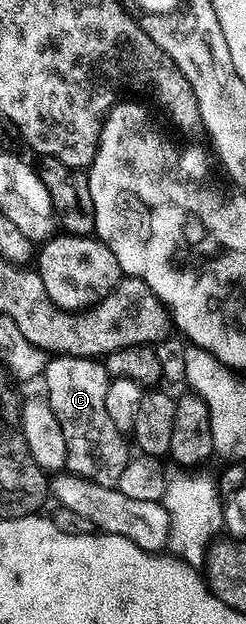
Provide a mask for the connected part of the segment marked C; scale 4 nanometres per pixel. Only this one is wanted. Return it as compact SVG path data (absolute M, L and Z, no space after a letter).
M54 356L47 361L44 375L48 384L48 400L52 404L52 412L60 420L60 428L64 428L64 444L66 445L66 470L80 478L87 478L96 484L110 486L115 483L122 471L125 457L131 447L127 435L121 434L112 424L108 416L108 408L104 404L104 396L108 396L111 377L106 373L106 367L101 361L93 358L72 358L69 356Z

